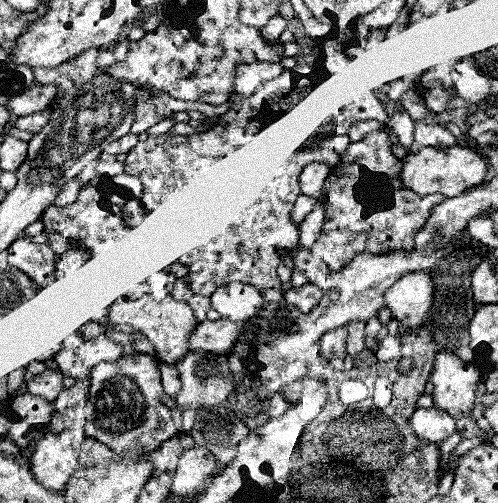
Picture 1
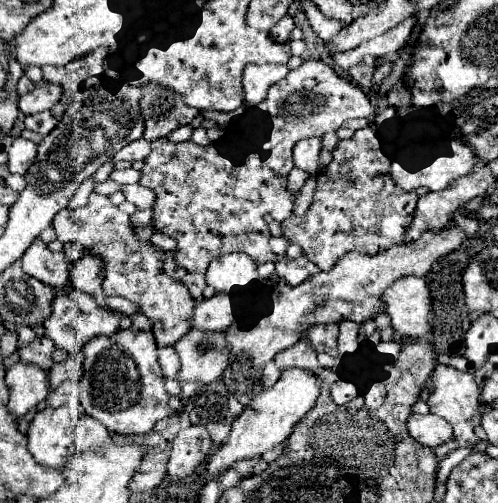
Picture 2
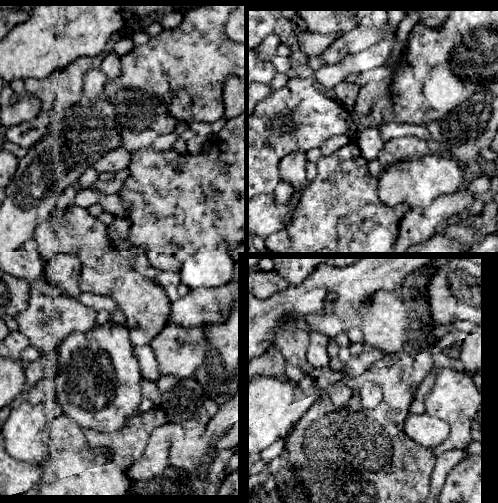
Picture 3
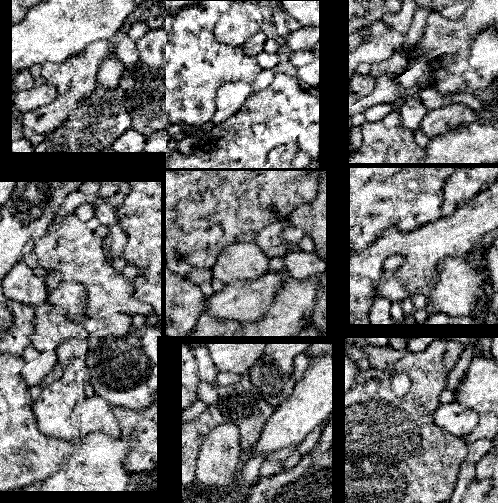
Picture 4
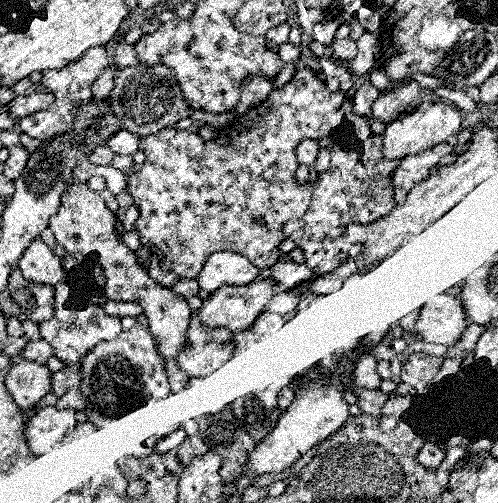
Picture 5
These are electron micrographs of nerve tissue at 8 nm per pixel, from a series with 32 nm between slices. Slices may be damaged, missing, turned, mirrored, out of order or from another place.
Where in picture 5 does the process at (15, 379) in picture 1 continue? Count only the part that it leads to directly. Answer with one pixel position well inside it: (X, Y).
(15, 346)

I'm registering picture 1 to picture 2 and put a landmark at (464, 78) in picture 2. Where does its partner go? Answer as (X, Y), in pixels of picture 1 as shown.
(477, 85)

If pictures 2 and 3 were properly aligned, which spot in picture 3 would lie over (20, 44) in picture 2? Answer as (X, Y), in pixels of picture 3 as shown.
(1, 55)

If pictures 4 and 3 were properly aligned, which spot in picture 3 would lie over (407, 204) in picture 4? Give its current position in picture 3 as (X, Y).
(360, 242)

